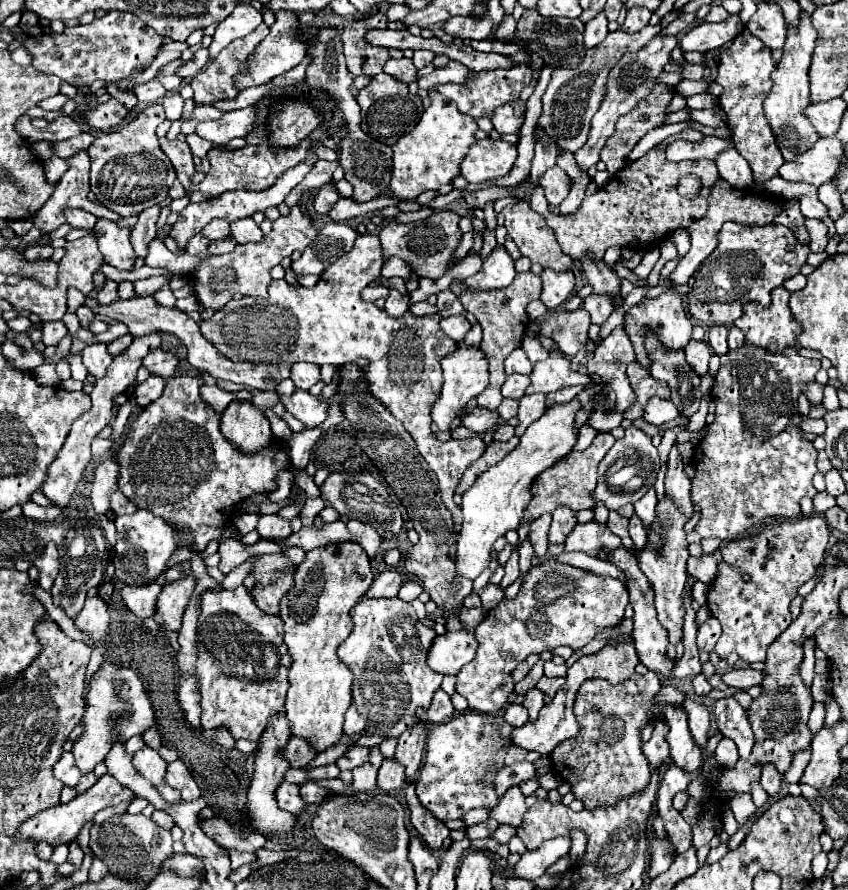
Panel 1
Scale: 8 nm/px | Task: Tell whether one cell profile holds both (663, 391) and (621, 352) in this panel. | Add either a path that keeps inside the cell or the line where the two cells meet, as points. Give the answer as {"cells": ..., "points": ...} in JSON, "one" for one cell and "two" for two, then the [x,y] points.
{"cells":"two","points":[[624,418],[625,412],[632,407],[633,402],[636,400],[635,391],[631,388],[626,373],[627,368],[636,361]]}

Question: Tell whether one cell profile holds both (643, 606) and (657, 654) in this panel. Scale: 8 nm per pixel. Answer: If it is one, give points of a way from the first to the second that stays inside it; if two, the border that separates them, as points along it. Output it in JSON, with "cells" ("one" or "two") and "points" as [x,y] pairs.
{"cells":"one","points":[[652,645]]}

